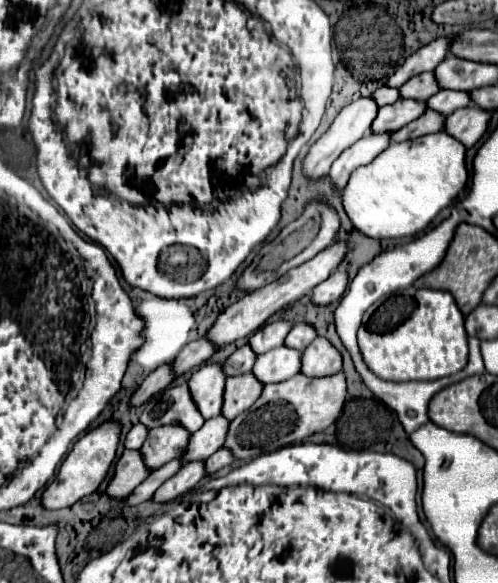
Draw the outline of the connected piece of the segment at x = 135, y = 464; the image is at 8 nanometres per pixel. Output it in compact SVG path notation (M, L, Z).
M125 450L117 460L115 474L105 488L105 494L111 498L125 498L147 478L147 474L149 470L145 468L141 454L137 450Z

